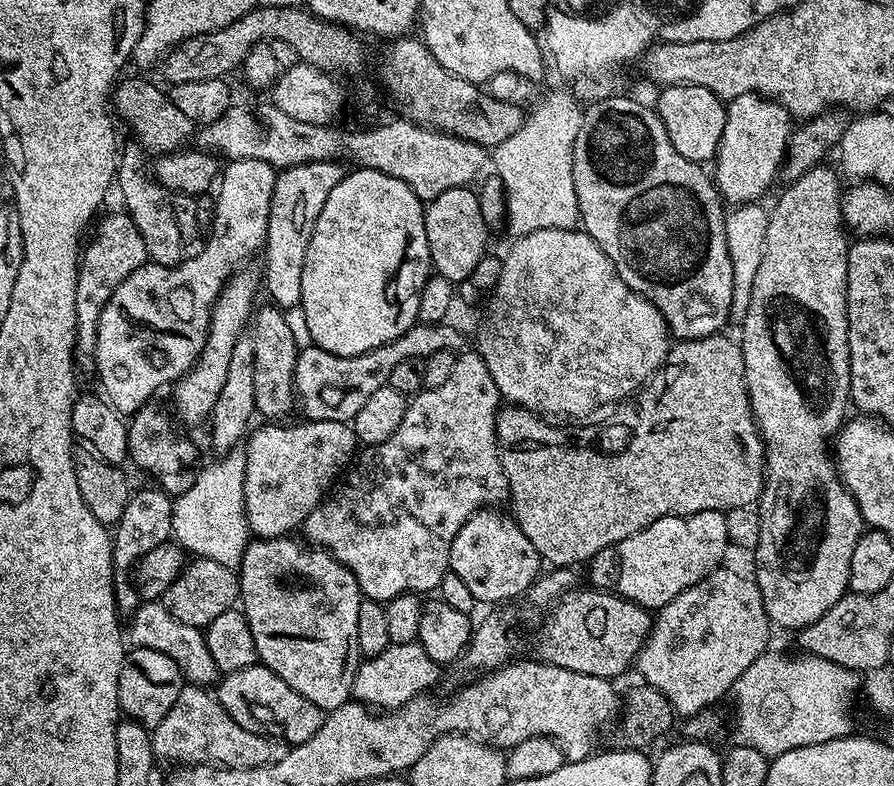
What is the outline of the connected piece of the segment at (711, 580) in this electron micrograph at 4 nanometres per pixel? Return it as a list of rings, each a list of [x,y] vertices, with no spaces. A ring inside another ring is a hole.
[[[728,567],[716,568],[694,586],[682,590],[678,598],[666,602],[666,606],[655,613],[648,640],[634,661],[635,671],[640,671],[639,679],[659,690],[672,703],[673,713],[680,715],[681,712],[684,718],[711,709],[716,706],[712,704],[718,703],[723,696],[725,699],[746,666],[750,666],[750,662],[754,662],[769,647],[770,621],[755,579]]]

